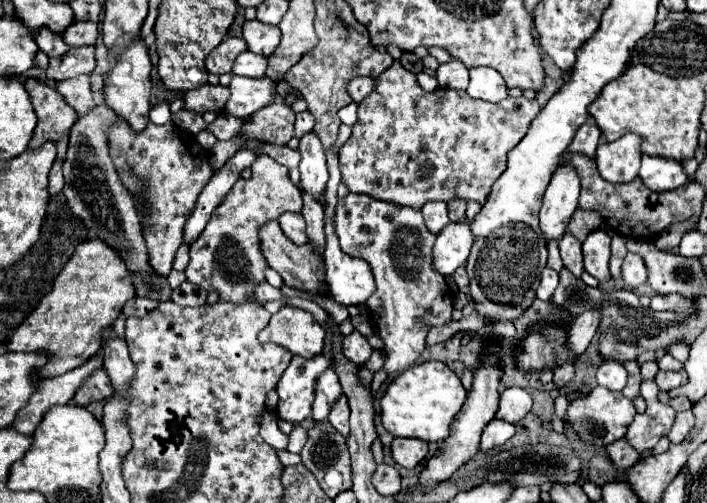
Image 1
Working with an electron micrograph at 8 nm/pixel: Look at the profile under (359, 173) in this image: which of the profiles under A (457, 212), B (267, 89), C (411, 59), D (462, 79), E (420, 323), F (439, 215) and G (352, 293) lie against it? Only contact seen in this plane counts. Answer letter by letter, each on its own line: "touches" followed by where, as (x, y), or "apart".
A: touches (458, 198)
B: apart
C: touches (406, 68)
D: touches (452, 88)
E: touches (385, 201)
F: touches (434, 200)
G: touches (337, 155)

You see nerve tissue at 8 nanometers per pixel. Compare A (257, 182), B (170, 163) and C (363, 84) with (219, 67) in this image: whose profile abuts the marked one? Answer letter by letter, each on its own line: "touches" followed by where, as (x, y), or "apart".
A: apart
B: apart
C: apart

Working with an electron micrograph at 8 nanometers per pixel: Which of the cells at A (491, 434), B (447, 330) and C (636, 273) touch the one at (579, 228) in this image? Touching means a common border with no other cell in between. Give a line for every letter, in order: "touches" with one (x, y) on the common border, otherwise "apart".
A: apart
B: apart
C: apart

